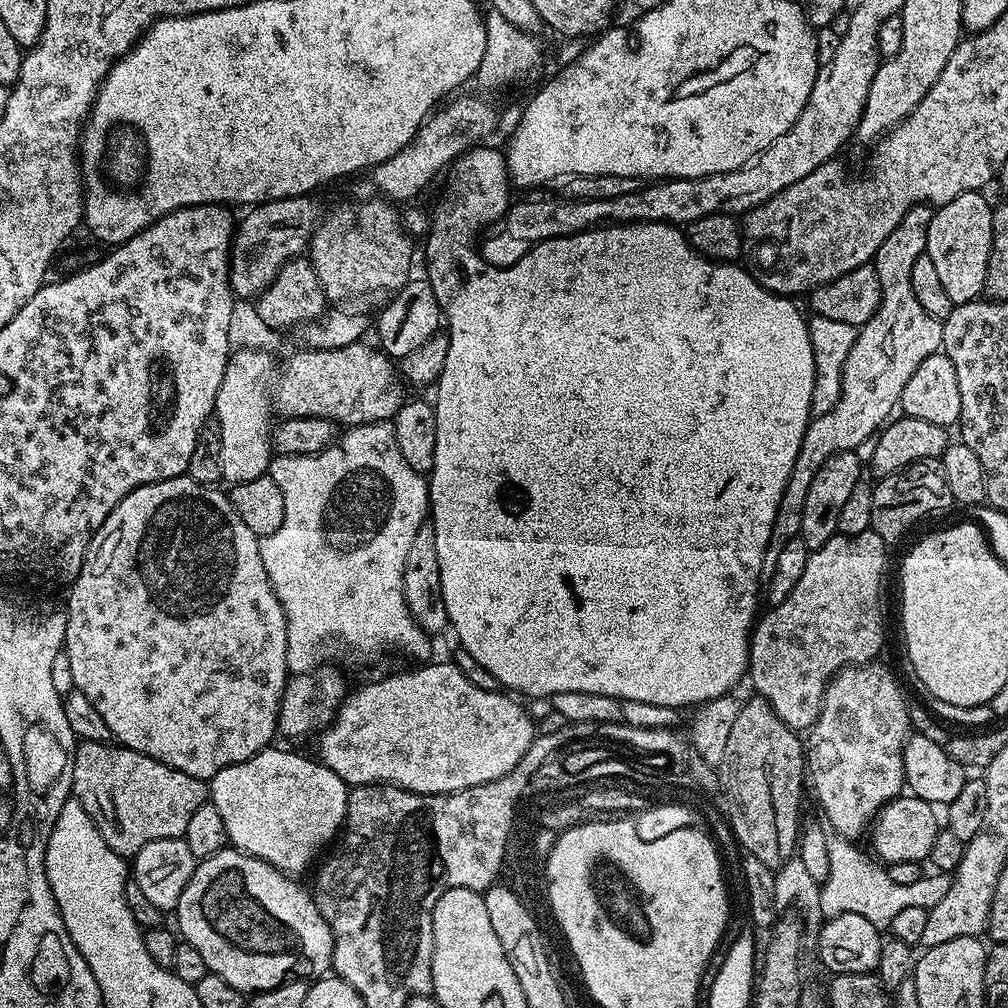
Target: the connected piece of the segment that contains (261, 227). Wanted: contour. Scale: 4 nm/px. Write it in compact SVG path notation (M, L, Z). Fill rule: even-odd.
M311 195L295 196L271 200L255 205L244 216L244 221L234 228L230 263L228 265L228 284L233 297L255 297L268 287L272 279L280 273L286 262L297 259L307 249L316 225L322 219L320 204Z

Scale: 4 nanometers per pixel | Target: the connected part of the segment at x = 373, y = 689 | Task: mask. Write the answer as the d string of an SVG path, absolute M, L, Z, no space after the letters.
M421 663L416 666L413 672L396 672L393 676L384 676L381 680L374 681L373 684L362 685L357 692L349 691L346 698L340 701L336 709L336 715L332 717L331 724L323 732L319 733L319 763L326 765L330 770L334 770L334 774L338 774L338 778L345 780L349 786L357 784L393 784L406 789L407 792L417 792L427 796L447 796L449 792L461 792L470 786L494 782L498 778L510 774L510 770L514 770L514 766L518 766L518 762L522 762L522 754L526 754L526 750L530 750L534 739L534 721L529 716L527 707L519 699L513 698L503 691L491 692L474 686L474 682L470 682L470 678L466 678L466 674L462 674L457 670L455 663L432 663Z

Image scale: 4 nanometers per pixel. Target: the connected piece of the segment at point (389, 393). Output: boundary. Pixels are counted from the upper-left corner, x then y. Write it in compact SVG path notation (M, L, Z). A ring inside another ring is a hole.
M364 343L294 353L281 368L279 365L274 380L275 411L284 418L313 416L334 420L340 426L391 421L404 405L405 385L389 356Z

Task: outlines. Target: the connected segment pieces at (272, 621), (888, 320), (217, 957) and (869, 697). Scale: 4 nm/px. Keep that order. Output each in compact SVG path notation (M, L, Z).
M185 474L175 476L169 480L163 480L162 482L138 486L138 490L126 494L126 498L122 498L118 502L118 506L114 506L114 510L110 510L106 522L102 522L100 529L92 535L92 541L84 555L82 570L78 574L78 578L73 580L70 585L72 593L69 594L68 605L66 605L68 617L66 618L66 638L62 649L70 658L75 691L86 694L86 698L90 698L90 702L94 702L94 710L98 710L98 714L102 714L102 719L105 720L106 726L110 726L113 737L123 747L146 754L174 770L182 770L182 774L190 774L194 778L205 782L211 781L212 777L218 774L218 770L222 770L231 764L246 762L246 758L254 758L254 754L258 754L262 749L269 747L273 743L272 735L275 737L278 732L276 715L280 713L280 700L284 697L284 686L290 679L288 663L286 662L286 626L288 625L288 619L274 594L272 583L266 574L266 566L262 566L260 537L254 534L254 530L250 530L250 526L246 526L246 522L242 522L242 518L238 518L238 510L234 510L234 506L228 501L227 495L223 491L220 493L219 490L219 487L210 484L199 484Z
M928 204L914 206L904 215L902 222L890 230L890 238L878 246L874 267L882 290L880 305L874 315L859 325L856 341L846 355L841 372L841 392L831 412L808 421L808 429L802 438L798 458L794 458L794 470L782 502L778 502L778 514L774 514L774 530L766 546L766 558L762 558L762 577L774 574L778 554L786 542L797 539L802 526L802 506L806 506L806 493L814 474L830 458L839 452L855 450L860 442L873 438L884 427L886 421L897 411L902 390L910 382L914 370L930 358L930 354L941 351L944 346L944 325L941 320L926 314L914 290L910 287L910 270L918 257L928 251L926 238L930 230L933 209Z
M225 846L218 854L197 863L174 910L175 927L183 943L194 946L202 954L208 971L218 974L218 978L226 978L230 986L245 994L265 992L289 980L319 978L332 966L332 931L317 910L313 893L296 880L299 879L280 872L257 856L247 856L237 848Z
M880 662L842 668L829 680L818 718L807 733L808 740L806 736L806 776L824 811L823 819L828 820L838 834L849 838L857 838L863 832L865 835L881 808L905 791L904 744L909 735L908 704L895 678Z

